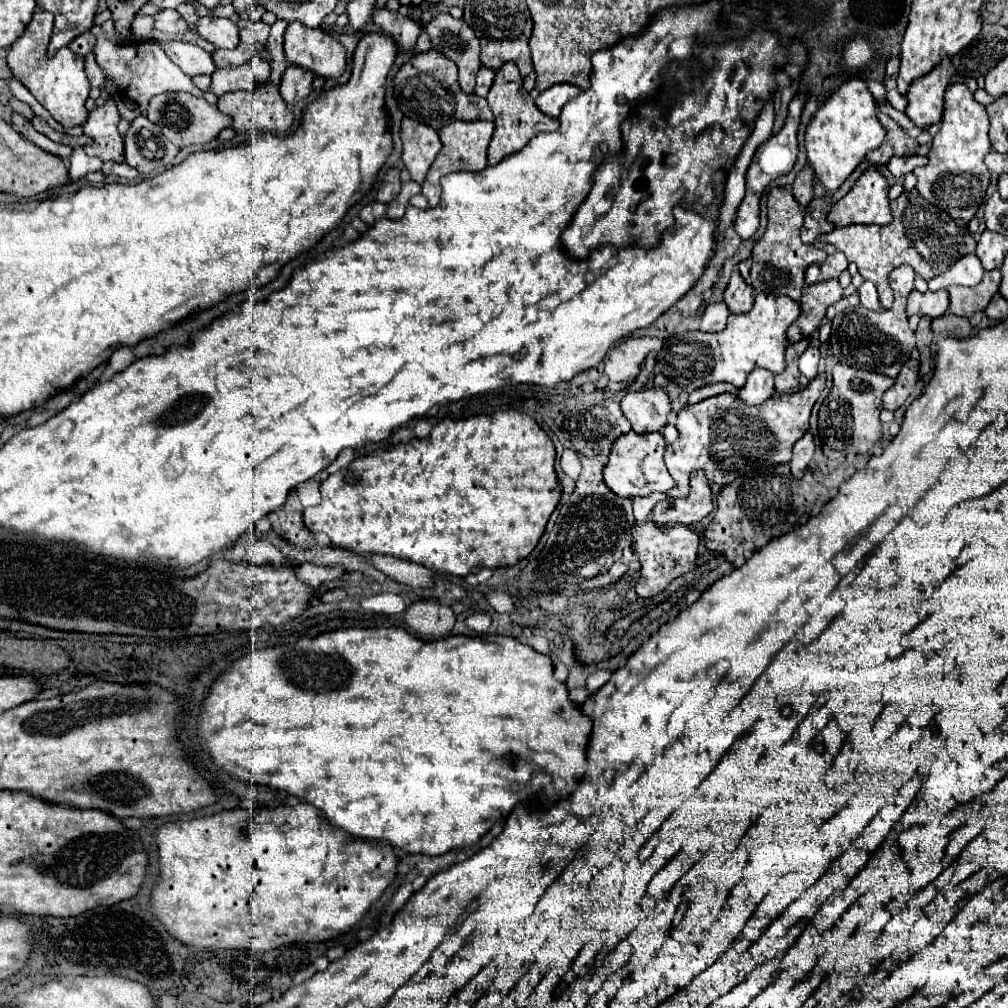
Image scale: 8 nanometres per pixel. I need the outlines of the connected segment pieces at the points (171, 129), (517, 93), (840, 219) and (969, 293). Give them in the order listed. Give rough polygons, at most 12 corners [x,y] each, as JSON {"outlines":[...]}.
{"outlines":[[[185,92],[153,96],[149,122],[175,146],[207,144],[231,118]],[[505,62],[487,94],[495,134],[489,166],[553,132],[523,90],[517,66]],[[867,168],[831,206],[835,226],[889,224],[889,184]],[[985,272],[973,288],[949,286],[949,310],[965,318],[983,312],[1001,284]]]}

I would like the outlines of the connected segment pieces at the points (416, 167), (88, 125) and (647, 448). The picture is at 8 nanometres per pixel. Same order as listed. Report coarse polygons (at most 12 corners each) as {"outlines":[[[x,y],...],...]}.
{"outlines":[[[403,118],[401,160],[423,184],[441,150],[439,134]],[[113,100],[89,112],[83,146],[87,156],[125,160],[117,130],[121,116]],[[661,432],[621,434],[603,480],[621,498],[667,492]]]}

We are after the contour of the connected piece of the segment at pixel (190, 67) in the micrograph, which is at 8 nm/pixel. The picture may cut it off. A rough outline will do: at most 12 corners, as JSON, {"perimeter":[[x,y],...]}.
{"perimeter":[[159,40],[187,74],[213,74],[209,52],[181,40]]}

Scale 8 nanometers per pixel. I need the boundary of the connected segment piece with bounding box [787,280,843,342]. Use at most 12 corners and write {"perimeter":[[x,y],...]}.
{"perimeter":[[839,280],[807,286],[789,342],[811,338],[843,298]]}

